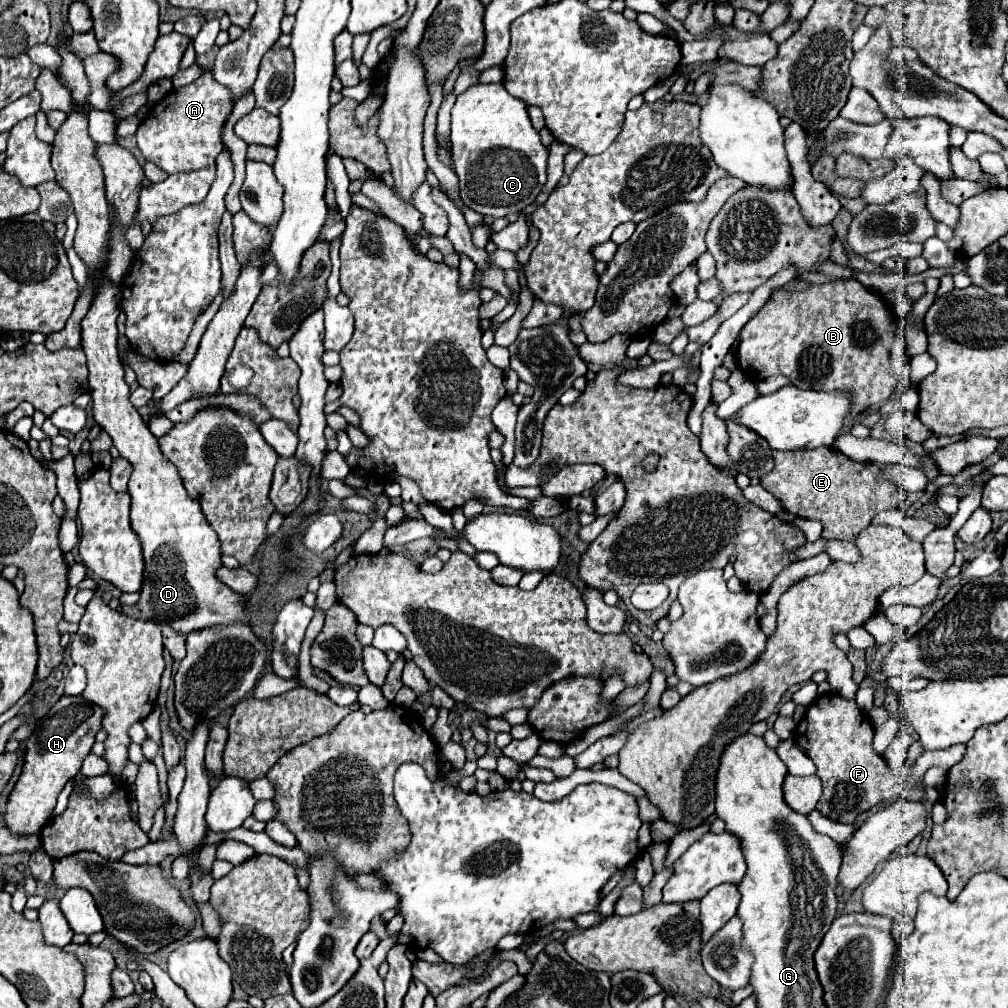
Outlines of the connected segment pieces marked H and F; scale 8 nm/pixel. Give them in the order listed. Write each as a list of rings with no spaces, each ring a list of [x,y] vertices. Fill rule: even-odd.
[[[63,695],[37,723],[31,739],[25,745],[23,769],[13,791],[9,793],[3,815],[5,825],[13,835],[33,835],[49,821],[57,803],[57,795],[61,793],[63,785],[79,773],[85,755],[91,751],[95,733],[101,729],[101,717],[103,711],[97,705],[85,703],[81,697]]]
[[[837,693],[819,695],[807,707],[803,721],[795,729],[795,741],[799,741],[805,753],[813,757],[817,775],[823,783],[823,795],[817,801],[817,811],[839,823],[853,823],[859,813],[865,813],[879,803],[895,803],[897,799],[905,797],[905,791],[915,787],[927,769],[939,767],[947,771],[965,753],[965,745],[953,745],[941,751],[923,751],[921,757],[917,757],[917,761],[911,765],[911,773],[903,777],[893,771],[883,755],[875,753],[873,723],[869,721],[869,715],[859,711],[855,701],[841,699]]]

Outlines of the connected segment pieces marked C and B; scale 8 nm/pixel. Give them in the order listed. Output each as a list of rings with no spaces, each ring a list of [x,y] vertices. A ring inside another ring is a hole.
[[[477,83],[471,85],[467,91],[463,91],[453,109],[451,109],[451,143],[453,143],[453,161],[455,161],[455,173],[459,177],[461,187],[461,199],[465,205],[485,217],[503,217],[507,213],[519,213],[527,205],[531,205],[541,191],[545,179],[547,179],[547,155],[549,151],[541,145],[539,133],[533,129],[531,119],[527,115],[527,105],[523,99],[513,97],[503,83]],[[493,151],[515,151],[523,157],[515,157],[515,161],[509,161],[509,157],[493,157],[497,153]]]
[[[791,279],[785,287],[775,289],[763,309],[741,329],[739,369],[757,383],[771,375],[785,375],[801,389],[847,389],[855,393],[853,415],[873,403],[885,401],[895,389],[895,375],[889,367],[889,353],[895,343],[895,317],[885,299],[855,279],[837,279],[815,285],[803,279]]]

